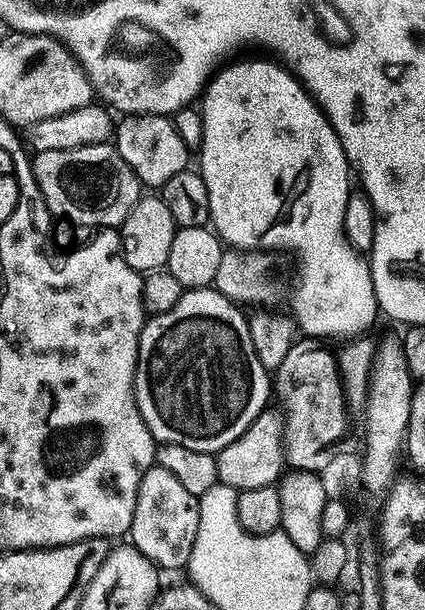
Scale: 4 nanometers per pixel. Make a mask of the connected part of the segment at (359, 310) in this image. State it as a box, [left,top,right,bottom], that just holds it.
[198,59,378,339]

